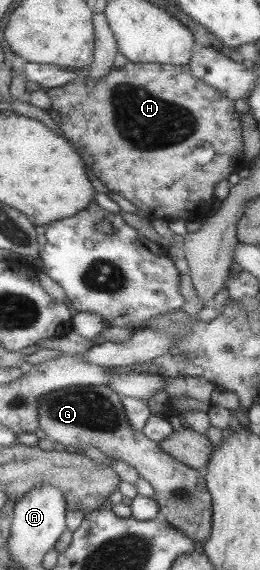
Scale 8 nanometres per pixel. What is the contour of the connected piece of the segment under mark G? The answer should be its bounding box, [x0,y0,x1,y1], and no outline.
[38,385,213,543]

